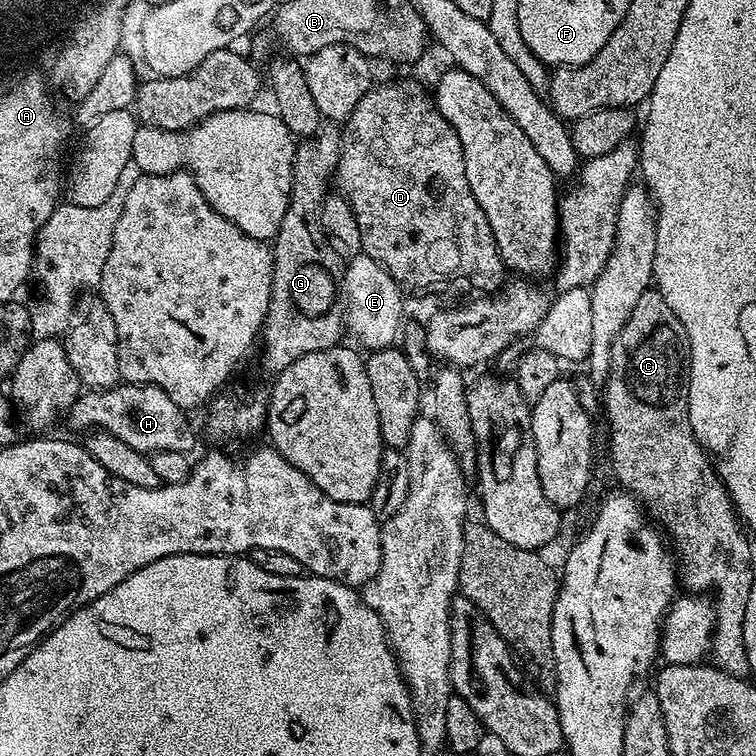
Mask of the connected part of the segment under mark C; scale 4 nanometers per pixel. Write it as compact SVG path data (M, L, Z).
M649 290L642 294L642 298L638 298L634 310L630 310L630 316L614 338L608 377L602 385L602 408L604 412L608 411L608 424L612 427L608 456L612 459L612 472L620 483L617 485L623 491L631 492L640 501L645 513L670 537L679 567L683 569L683 587L685 584L688 587L685 589L688 590L713 588L716 591L710 656L716 659L713 660L715 667L736 674L746 664L744 611L750 586L754 583L754 576L748 569L748 563L752 560L752 548L748 545L749 537L742 531L741 521L734 511L732 498L724 487L724 481L720 479L709 453L700 447L688 421L686 364L682 359L681 349L680 352L676 349L676 336L678 340L683 335L682 322L678 322L674 310L666 306L666 298L662 298L660 292Z

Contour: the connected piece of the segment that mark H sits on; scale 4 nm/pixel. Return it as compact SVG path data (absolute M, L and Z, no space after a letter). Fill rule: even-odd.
M121 382L114 388L84 390L66 413L72 428L110 432L122 438L126 446L145 454L162 450L178 450L191 453L196 444L196 432L188 421L189 413L179 408L170 394L153 384L129 384Z

